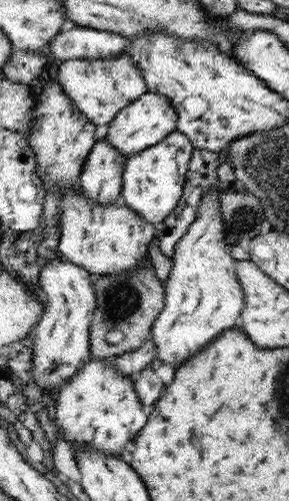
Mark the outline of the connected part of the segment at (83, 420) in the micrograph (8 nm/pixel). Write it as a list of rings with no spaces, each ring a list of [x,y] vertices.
[[[111,360],[86,363],[86,367],[82,367],[82,371],[76,377],[70,378],[70,383],[66,387],[62,387],[57,398],[57,425],[62,433],[68,433],[67,440],[72,445],[74,442],[78,445],[88,445],[96,451],[110,453],[114,457],[124,457],[128,445],[138,439],[140,432],[150,420],[150,411],[145,407],[136,389],[136,383],[132,382],[131,377],[118,371]]]

